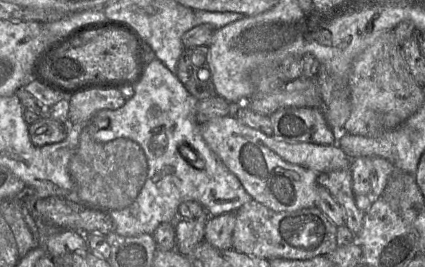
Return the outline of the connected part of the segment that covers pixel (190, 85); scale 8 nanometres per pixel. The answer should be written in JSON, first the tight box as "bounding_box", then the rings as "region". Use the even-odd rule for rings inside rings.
{"bounding_box":[176,46,218,101],"region":[[[209,46],[185,49],[178,61],[176,76],[199,101],[218,95],[209,67]]]}

